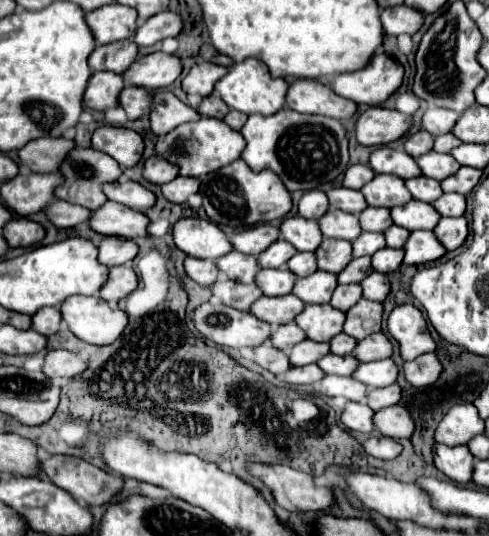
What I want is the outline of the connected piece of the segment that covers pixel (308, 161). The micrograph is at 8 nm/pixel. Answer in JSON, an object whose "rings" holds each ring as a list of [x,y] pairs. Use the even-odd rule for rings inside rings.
{"rings":[[[282,108],[272,116],[248,116],[240,132],[246,138],[242,160],[256,172],[264,168],[272,170],[290,192],[314,190],[322,182],[334,180],[348,168],[348,138],[340,120],[328,116],[308,116]]]}

